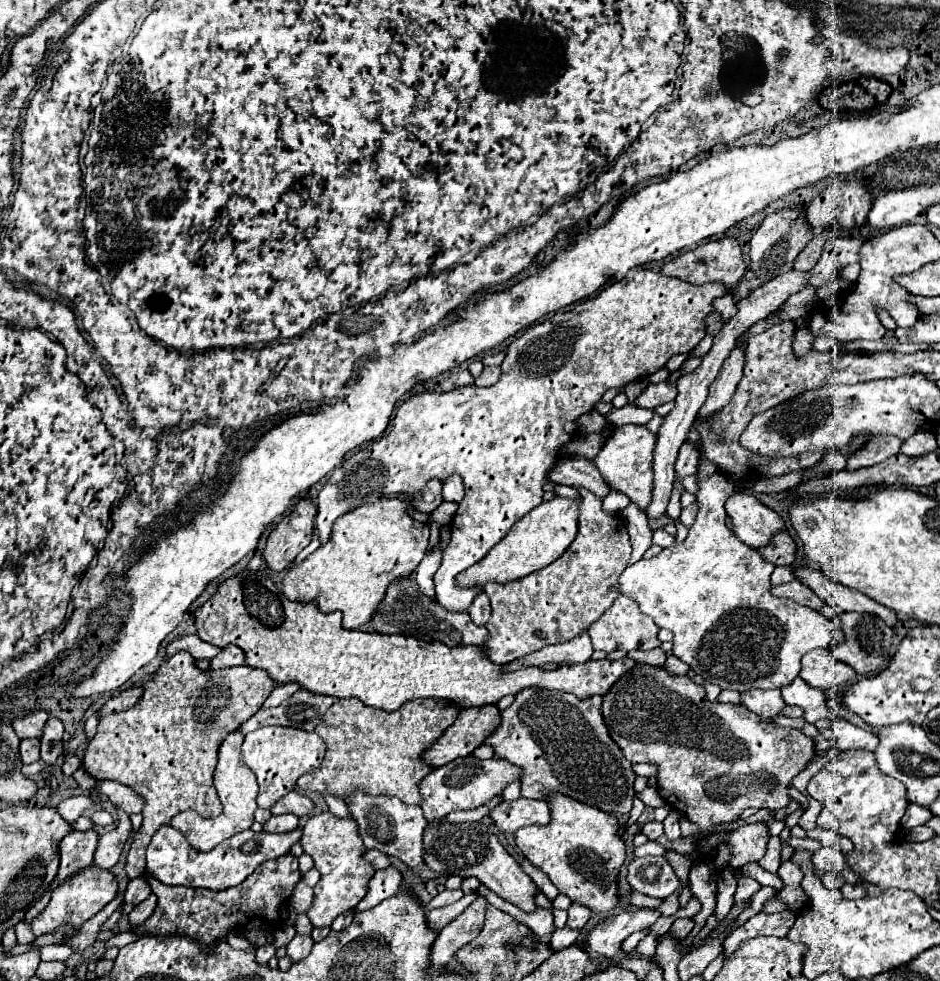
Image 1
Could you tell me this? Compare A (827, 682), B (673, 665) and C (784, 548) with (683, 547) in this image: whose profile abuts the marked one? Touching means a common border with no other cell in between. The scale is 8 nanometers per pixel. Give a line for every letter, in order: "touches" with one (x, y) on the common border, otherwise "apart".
A: touches (807, 653)
B: touches (681, 659)
C: touches (766, 558)

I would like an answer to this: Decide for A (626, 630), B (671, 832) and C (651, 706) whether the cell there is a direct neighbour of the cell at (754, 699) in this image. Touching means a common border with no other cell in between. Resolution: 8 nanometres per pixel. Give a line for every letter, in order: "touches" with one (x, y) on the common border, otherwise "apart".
A: apart
B: apart
C: touches (755, 713)

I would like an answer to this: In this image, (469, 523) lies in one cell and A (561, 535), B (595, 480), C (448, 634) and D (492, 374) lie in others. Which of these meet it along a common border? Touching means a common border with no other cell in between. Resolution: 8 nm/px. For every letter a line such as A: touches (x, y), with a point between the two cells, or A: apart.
A: touches (490, 549)
B: touches (555, 468)
C: touches (448, 610)
D: touches (493, 383)

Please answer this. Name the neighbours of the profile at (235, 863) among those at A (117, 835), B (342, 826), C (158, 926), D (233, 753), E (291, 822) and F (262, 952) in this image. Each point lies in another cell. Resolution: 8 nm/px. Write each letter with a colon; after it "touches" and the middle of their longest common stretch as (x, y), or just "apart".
A: apart
B: touches (302, 833)
C: touches (209, 887)
D: touches (209, 849)
E: touches (281, 832)
F: apart

